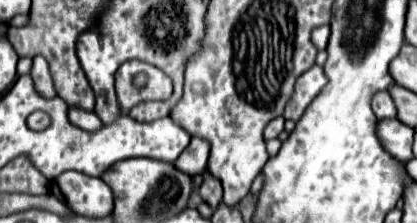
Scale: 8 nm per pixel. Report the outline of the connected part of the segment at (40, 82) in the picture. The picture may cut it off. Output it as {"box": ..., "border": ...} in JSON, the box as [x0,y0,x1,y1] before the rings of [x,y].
{"box":[31,56,57,98],"border":[[[43,56],[33,58],[31,78],[33,78],[35,90],[37,90],[39,96],[43,96],[43,98],[53,98],[53,96],[57,96],[57,94],[55,94],[55,88],[53,88],[51,74],[49,74],[49,66],[47,66],[47,62],[45,62]]]}

